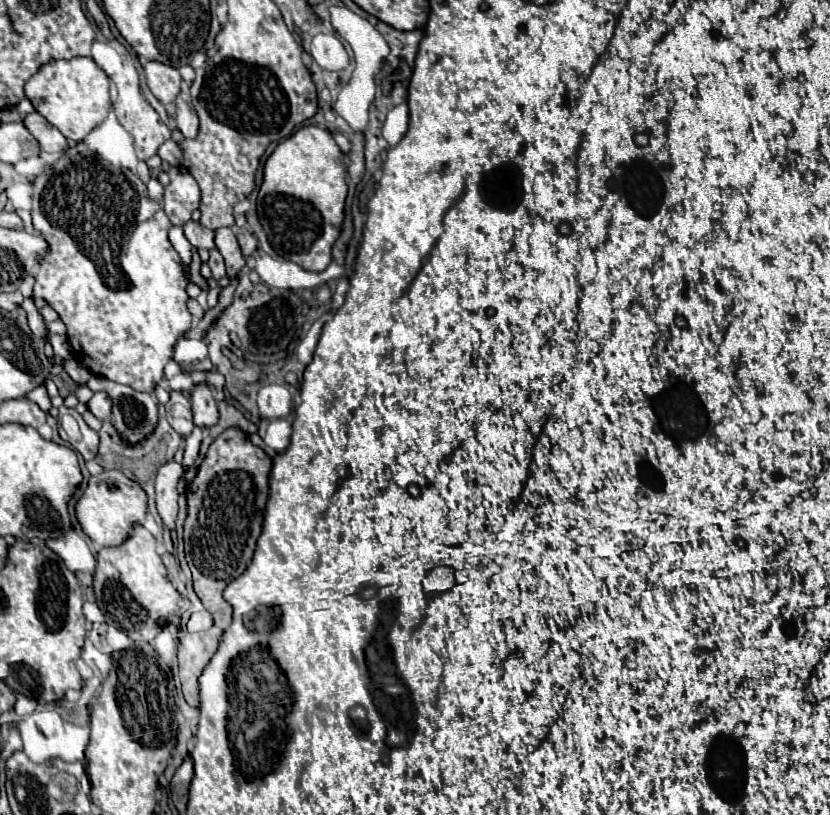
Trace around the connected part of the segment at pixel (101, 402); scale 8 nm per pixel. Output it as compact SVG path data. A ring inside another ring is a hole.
M95 393L91 401L87 403L87 409L99 419L99 421L109 421L111 419L111 405L109 405L109 395L107 393Z

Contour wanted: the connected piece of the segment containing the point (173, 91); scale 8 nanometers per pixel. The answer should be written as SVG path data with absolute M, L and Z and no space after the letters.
M145 61L143 69L145 69L145 77L147 77L147 85L149 85L151 93L165 107L173 107L173 97L177 97L177 93L181 89L179 71L161 61Z

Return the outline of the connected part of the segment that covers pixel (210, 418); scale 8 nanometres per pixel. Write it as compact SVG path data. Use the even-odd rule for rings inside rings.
M205 383L195 385L195 389L191 391L191 403L193 403L193 423L195 425L211 427L217 423L219 419L217 403L213 399L211 389Z

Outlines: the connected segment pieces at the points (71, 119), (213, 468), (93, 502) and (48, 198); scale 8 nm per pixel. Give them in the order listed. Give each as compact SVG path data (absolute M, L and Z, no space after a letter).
M91 57L57 59L39 67L25 83L25 95L33 107L55 125L67 139L83 141L87 133L99 125L109 111L109 77Z
M227 429L223 431L211 445L209 451L203 459L203 463L197 469L195 479L187 485L187 505L189 505L189 515L185 519L185 555L189 569L193 571L193 587L197 597L201 599L203 607L213 615L217 631L223 631L219 625L229 625L231 623L231 605L223 599L223 589L235 581L249 565L253 551L255 551L255 541L261 533L261 523L263 523L263 511L267 503L267 493L269 493L269 471L271 471L271 457L255 447L247 433L241 429Z
M103 471L91 477L87 489L83 491L81 499L75 505L75 515L83 533L99 547L121 545L127 539L131 525L143 523L145 511L147 511L145 491L139 487L139 483L131 481L121 471Z
M83 151L83 153L63 155L53 167L49 167L35 181L35 185L33 185L33 209L31 209L31 217L33 217L33 227L37 231L41 231L41 237L49 245L49 249L45 253L45 259L43 259L43 263L41 263L41 267L39 267L37 275L35 275L33 297L35 299L37 297L45 299L49 303L49 307L53 307L59 313L59 319L67 327L67 335L69 335L69 345L71 345L73 357L83 367L91 369L91 373L103 375L109 381L123 383L123 385L129 385L129 387L141 389L141 391L153 391L153 387L163 379L163 367L165 367L165 363L173 357L173 345L175 345L175 341L191 325L191 313L185 307L185 303L189 299L189 295L185 291L189 279L185 277L187 273L185 273L183 261L179 259L177 251L171 247L171 243L167 239L167 231L171 229L171 221L167 219L167 215L161 209L161 205L147 195L145 183L131 169L111 169L107 163L99 161L93 151Z

